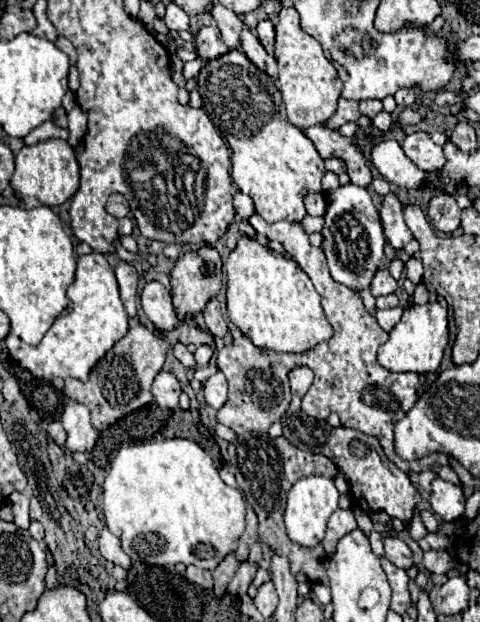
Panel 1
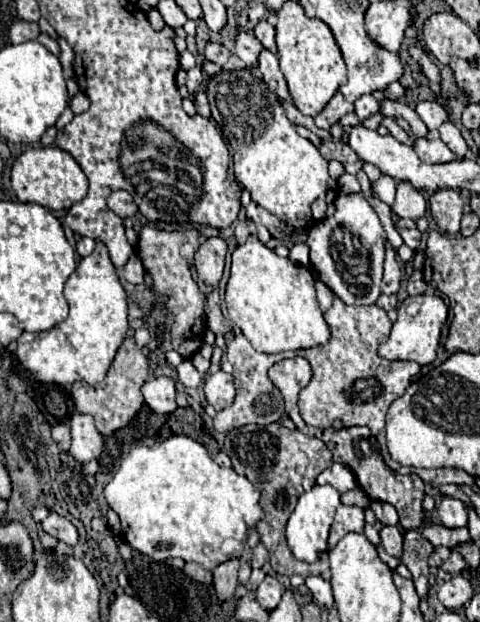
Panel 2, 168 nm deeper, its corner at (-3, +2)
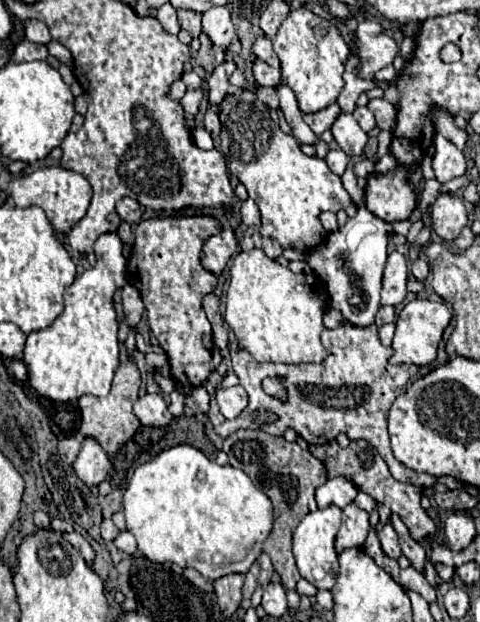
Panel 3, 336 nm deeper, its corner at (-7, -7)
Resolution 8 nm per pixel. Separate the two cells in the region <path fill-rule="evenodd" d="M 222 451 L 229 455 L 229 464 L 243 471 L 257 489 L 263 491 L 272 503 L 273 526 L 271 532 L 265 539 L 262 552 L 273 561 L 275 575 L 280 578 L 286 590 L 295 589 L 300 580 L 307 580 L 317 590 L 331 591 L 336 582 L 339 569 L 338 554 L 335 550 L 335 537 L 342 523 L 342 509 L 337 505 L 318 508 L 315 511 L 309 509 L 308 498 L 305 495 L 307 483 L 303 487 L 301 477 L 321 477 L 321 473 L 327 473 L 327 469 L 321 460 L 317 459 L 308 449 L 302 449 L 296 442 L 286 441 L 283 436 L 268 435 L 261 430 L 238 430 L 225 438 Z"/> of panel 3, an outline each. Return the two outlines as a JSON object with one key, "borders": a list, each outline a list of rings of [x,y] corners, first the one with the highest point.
{"borders":[[[[238,430],[225,438],[222,451],[229,455],[229,464],[243,471],[257,489],[263,491],[272,503],[273,526],[265,539],[262,552],[273,561],[275,575],[280,578],[286,590],[295,589],[302,580],[292,552],[294,529],[307,512],[310,512],[307,495],[307,483],[303,487],[301,477],[321,477],[327,469],[308,449],[302,449],[296,442],[286,441],[283,436],[268,435],[261,430]]],[[[337,505],[318,508],[307,512],[294,529],[292,552],[302,580],[313,584],[317,590],[331,591],[339,569],[338,554],[335,550],[335,537],[342,523],[342,509]]]]}

